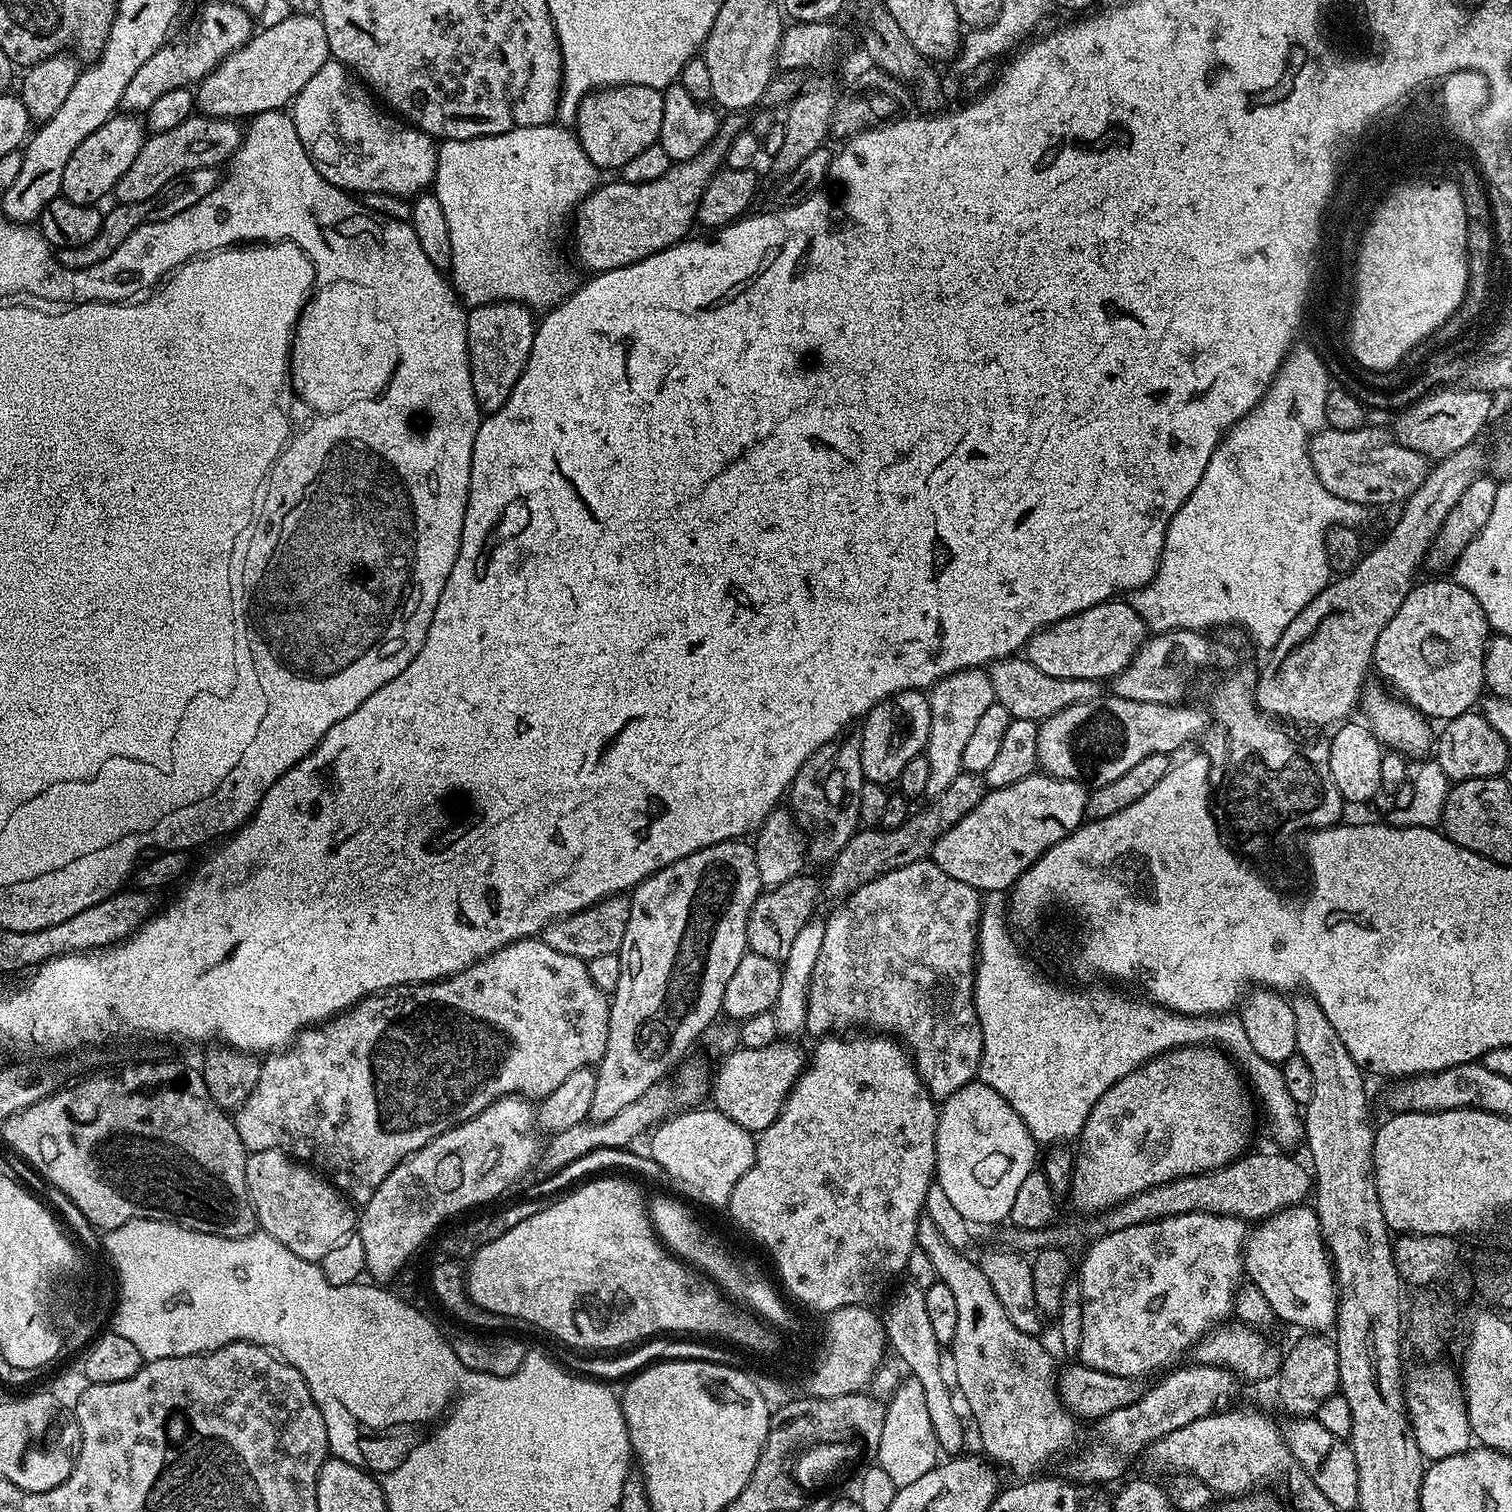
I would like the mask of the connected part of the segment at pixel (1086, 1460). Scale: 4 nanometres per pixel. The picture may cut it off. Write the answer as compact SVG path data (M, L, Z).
M1190 1362L1189 1364L1186 1368L1180 1368L1181 1366L1178 1366L1173 1370L1167 1371L1164 1374L1166 1376L1158 1381L1153 1388L1145 1387L1134 1402L1130 1402L1128 1406L1122 1406L1122 1410L1114 1410L1110 1414L1106 1414L1098 1424L1098 1428L1100 1428L1100 1441L1093 1448L1086 1449L1069 1466L1069 1474L1067 1473L1067 1475L1076 1482L1080 1482L1080 1479L1117 1479L1116 1481L1119 1481L1121 1479L1119 1476L1124 1472L1124 1462L1127 1460L1128 1454L1138 1452L1144 1447L1144 1449L1147 1449L1166 1434L1174 1434L1174 1430L1182 1430L1182 1426L1190 1426L1190 1422L1198 1422L1198 1418L1206 1418L1207 1416L1211 1416L1213 1412L1223 1409L1227 1405L1224 1403L1236 1392L1236 1384L1238 1385L1237 1377L1226 1368L1194 1362Z

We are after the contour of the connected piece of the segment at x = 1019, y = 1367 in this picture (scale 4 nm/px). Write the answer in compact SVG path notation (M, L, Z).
M923 1214L918 1218L916 1247L930 1254L930 1262L934 1262L937 1281L950 1286L950 1291L954 1293L958 1326L954 1330L954 1338L950 1345L952 1368L956 1371L956 1384L960 1387L973 1418L976 1419L976 1428L980 1431L980 1444L985 1452L983 1455L1001 1469L1010 1468L1016 1478L1031 1477L1035 1473L1032 1471L1039 1464L1044 1464L1051 1456L1066 1451L1076 1440L1078 1420L1060 1401L1058 1367L1056 1368L1051 1354L1039 1344L1036 1336L1018 1330L1018 1326L1010 1322L1006 1310L1002 1310L1002 1302L998 1302L994 1290L990 1290L990 1282L986 1274L982 1274L979 1263L964 1256L968 1254L963 1251L950 1246L942 1238L942 1234L938 1234L938 1228L934 1226L933 1220Z

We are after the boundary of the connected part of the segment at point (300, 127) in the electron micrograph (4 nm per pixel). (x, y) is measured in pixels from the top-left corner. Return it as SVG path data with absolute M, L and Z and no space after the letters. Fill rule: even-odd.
M328 59L302 86L290 105L290 115L316 172L343 192L415 198L436 179L437 141L385 111L377 97L338 60Z

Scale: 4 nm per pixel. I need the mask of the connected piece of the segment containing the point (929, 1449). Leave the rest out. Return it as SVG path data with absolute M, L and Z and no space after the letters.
M907 1375L897 1386L890 1402L887 1401L875 1463L893 1479L896 1488L905 1488L915 1479L922 1478L927 1470L934 1468L939 1454L924 1387L918 1378Z

